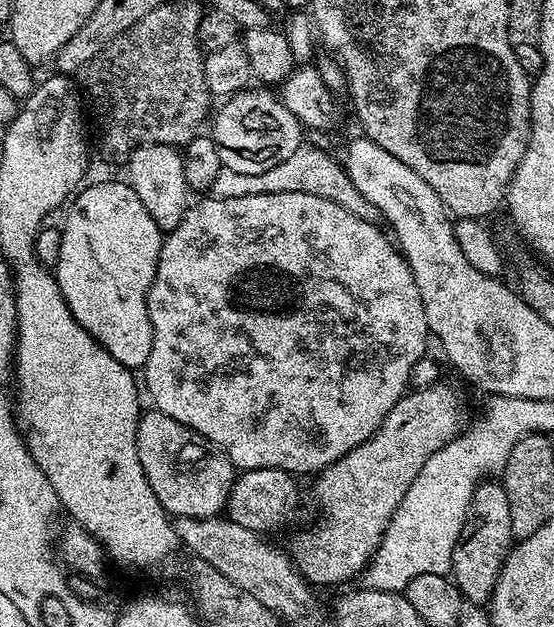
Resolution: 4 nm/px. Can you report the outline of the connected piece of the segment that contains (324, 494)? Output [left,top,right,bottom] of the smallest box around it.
[290,382,465,584]

